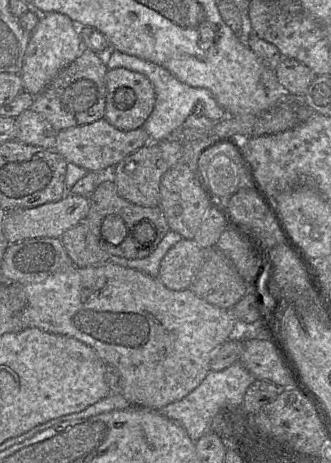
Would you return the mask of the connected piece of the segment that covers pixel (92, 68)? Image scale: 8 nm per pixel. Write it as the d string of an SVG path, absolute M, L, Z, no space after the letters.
M82 49L73 62L34 96L30 109L40 114L57 132L102 119L105 116L107 71L108 68L98 53Z

